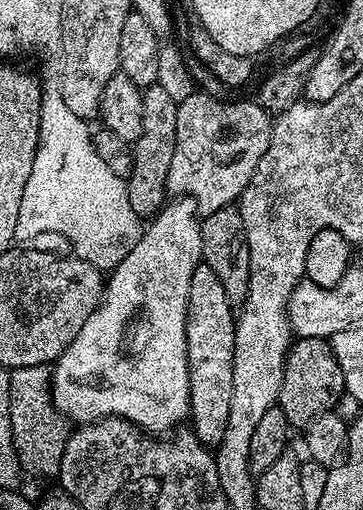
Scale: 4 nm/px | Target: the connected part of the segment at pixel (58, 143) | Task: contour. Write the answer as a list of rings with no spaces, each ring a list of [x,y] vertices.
[[[45,86],[40,96],[40,136],[22,193],[16,222],[17,236],[32,241],[35,235],[53,231],[72,246],[77,259],[111,272],[142,234],[142,220],[125,206],[124,227],[120,227],[122,181],[106,169],[92,144],[89,120],[66,109],[59,86]]]

